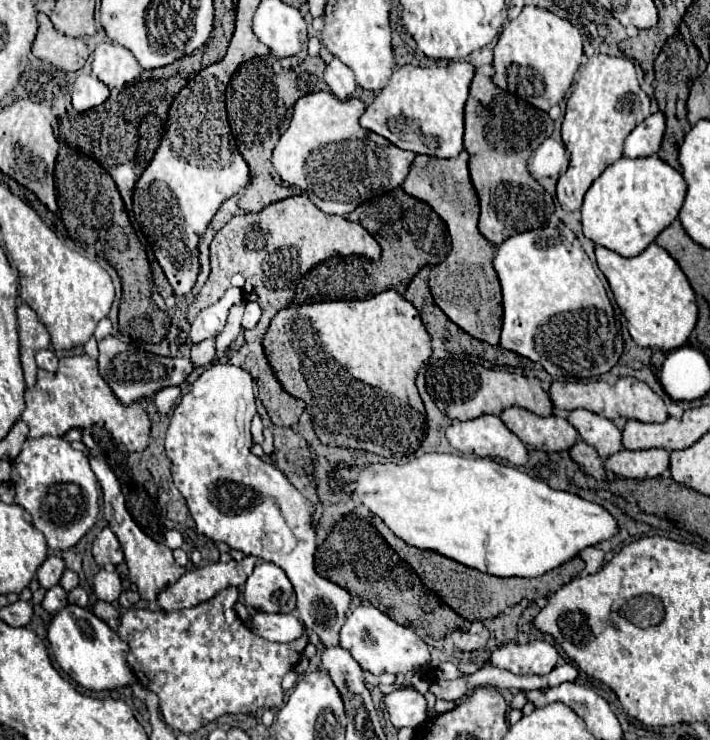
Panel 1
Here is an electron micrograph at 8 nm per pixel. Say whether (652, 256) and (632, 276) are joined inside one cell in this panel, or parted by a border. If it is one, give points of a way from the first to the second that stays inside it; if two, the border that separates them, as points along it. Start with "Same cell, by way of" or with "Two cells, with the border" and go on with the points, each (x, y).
Same cell, by way of (643, 264)

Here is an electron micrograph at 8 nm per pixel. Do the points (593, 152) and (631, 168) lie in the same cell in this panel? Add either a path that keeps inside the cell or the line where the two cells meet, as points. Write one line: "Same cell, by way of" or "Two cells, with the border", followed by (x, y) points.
Two cells, with the border (580, 210), (583, 206), (585, 195), (595, 182), (595, 179), (598, 179), (609, 165), (613, 165), (615, 161), (619, 161), (624, 156)

